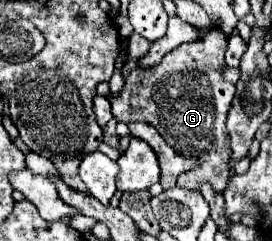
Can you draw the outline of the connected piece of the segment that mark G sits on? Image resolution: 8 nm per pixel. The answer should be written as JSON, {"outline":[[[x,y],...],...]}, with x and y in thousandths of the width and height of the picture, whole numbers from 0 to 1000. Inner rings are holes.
{"outline":[[[721,116],[728,124],[728,166],[662,183],[640,199],[625,224],[610,224],[588,266],[515,290],[500,282],[463,332],[456,332],[456,373],[434,407],[412,415],[412,473],[434,490],[434,506],[478,515],[478,506],[537,506],[566,523],[588,564],[654,631],[676,647],[728,647],[735,689],[706,714],[684,714],[654,739],[662,772],[691,780],[728,780],[743,755],[772,755],[787,788],[816,797],[838,755],[846,755],[846,689],[838,689],[838,539],[824,523],[831,473],[846,456],[846,423],[860,407],[860,349],[824,332],[816,290],[824,290],[824,216],[831,216],[831,149],[794,124],[794,116]]]}

